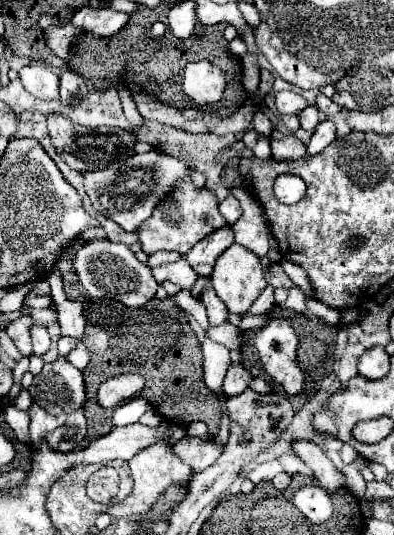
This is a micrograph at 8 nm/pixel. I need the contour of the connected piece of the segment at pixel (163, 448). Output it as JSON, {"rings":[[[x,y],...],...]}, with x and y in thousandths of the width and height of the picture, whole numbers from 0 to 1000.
{"rings":[[[398,824],[388,832],[378,832],[373,839],[358,839],[332,862],[332,892],[338,892],[338,918],[332,925],[302,940],[302,944],[282,944],[282,951],[272,951],[272,959],[282,966],[327,966],[327,963],[348,963],[348,959],[368,959],[388,948],[388,940],[419,921],[419,914],[449,899],[475,899],[480,895],[480,873],[434,843],[434,828],[429,824]]]}

